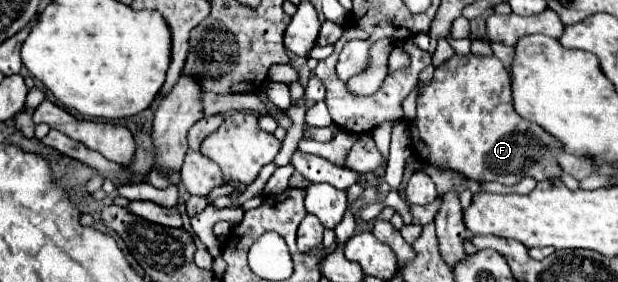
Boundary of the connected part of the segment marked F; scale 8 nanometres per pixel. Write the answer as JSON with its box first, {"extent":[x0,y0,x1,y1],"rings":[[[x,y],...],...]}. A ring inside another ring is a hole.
{"extent":[409,54,565,186],"rings":[[[467,54],[443,62],[417,98],[417,116],[409,132],[421,162],[459,170],[475,182],[515,186],[525,176],[551,180],[563,174],[557,162],[557,156],[565,154],[563,144],[513,110],[511,80],[497,56]]]}

